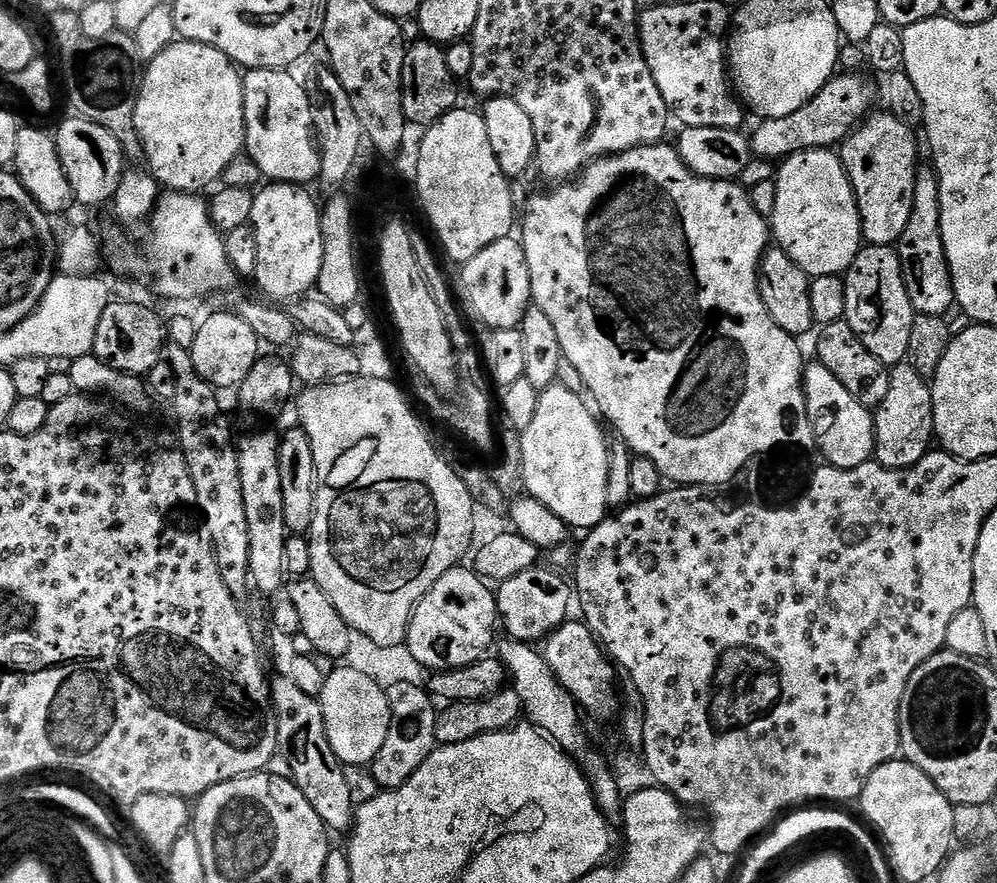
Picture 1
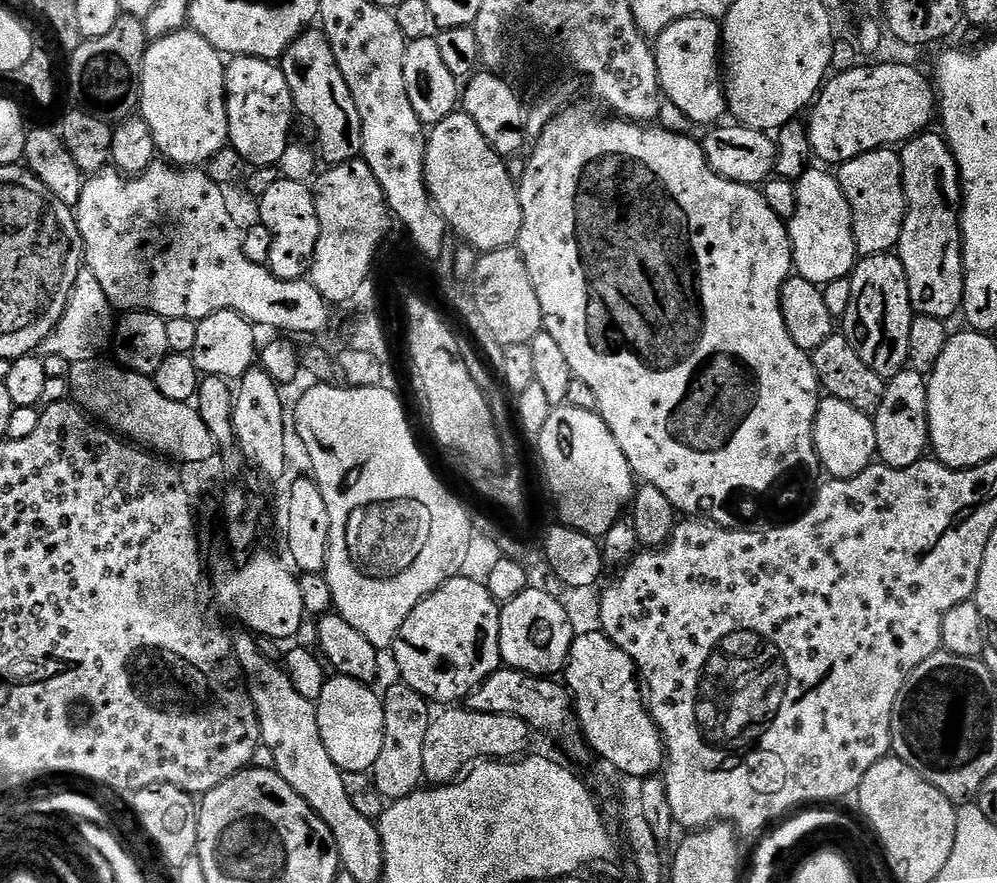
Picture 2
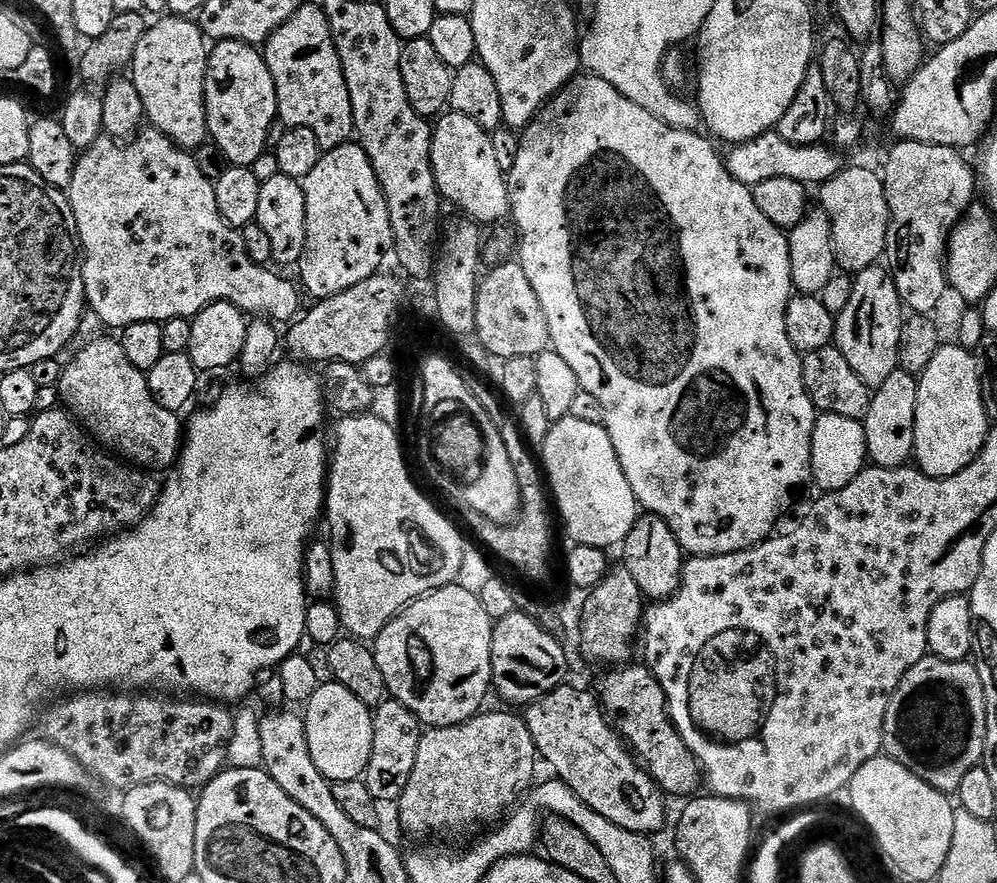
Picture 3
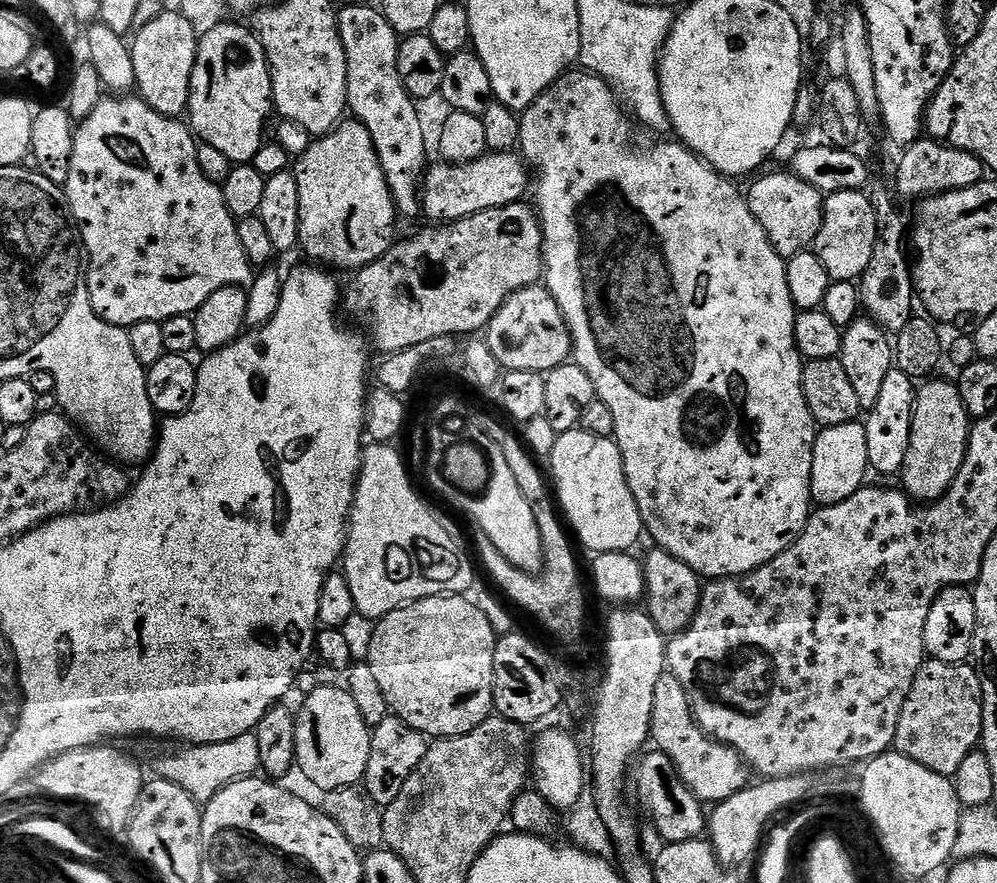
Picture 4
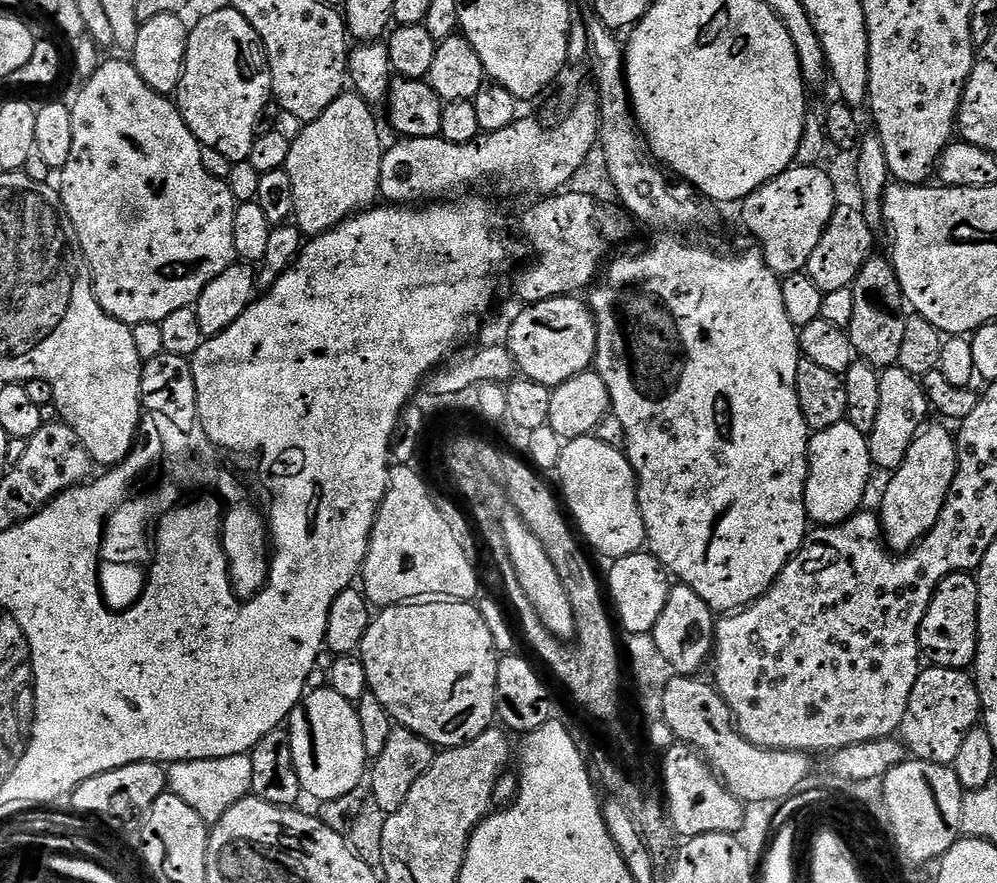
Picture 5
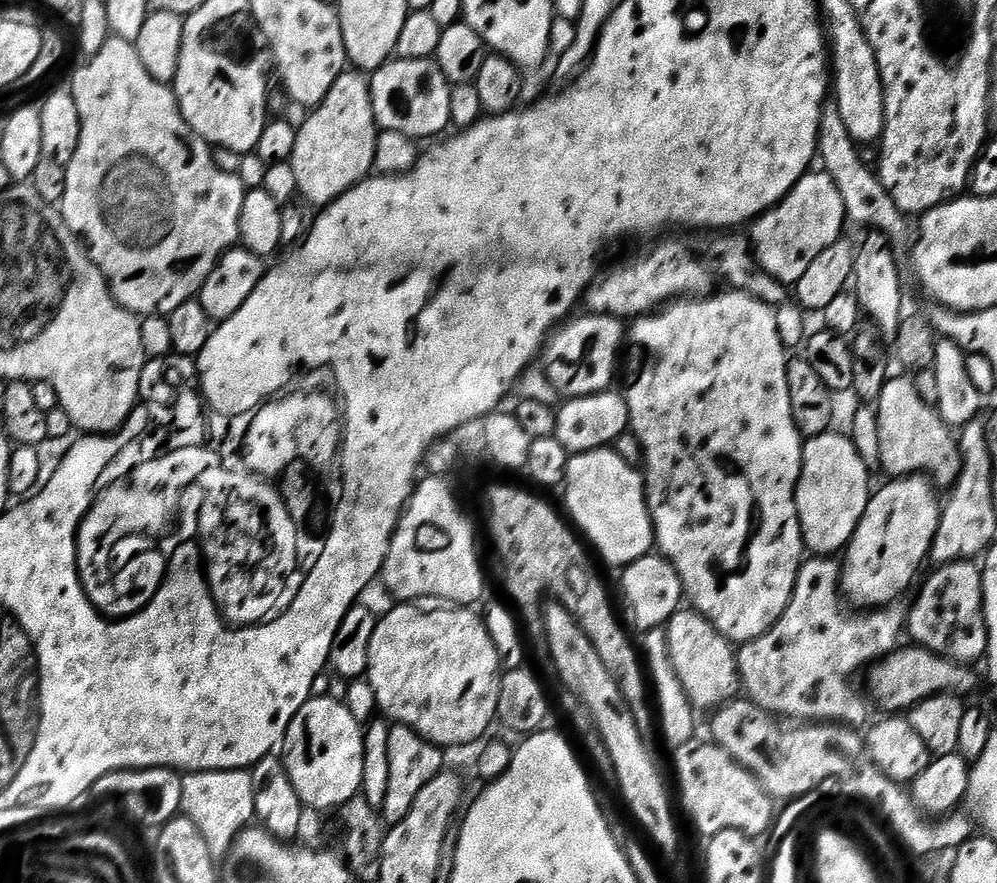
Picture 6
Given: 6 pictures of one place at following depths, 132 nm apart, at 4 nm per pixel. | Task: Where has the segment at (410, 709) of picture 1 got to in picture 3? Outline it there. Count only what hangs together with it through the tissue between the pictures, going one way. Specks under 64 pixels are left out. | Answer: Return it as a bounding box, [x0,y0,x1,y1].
[362,698,425,802]

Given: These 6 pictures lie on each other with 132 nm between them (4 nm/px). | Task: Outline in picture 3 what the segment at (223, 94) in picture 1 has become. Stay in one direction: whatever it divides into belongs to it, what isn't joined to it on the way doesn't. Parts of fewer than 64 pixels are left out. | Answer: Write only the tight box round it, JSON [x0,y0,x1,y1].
[131,15,210,150]

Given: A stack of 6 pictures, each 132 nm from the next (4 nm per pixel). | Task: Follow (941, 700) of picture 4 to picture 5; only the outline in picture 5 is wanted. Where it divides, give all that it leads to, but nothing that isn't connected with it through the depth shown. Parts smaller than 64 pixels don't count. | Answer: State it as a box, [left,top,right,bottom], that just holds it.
[898,666,981,766]

